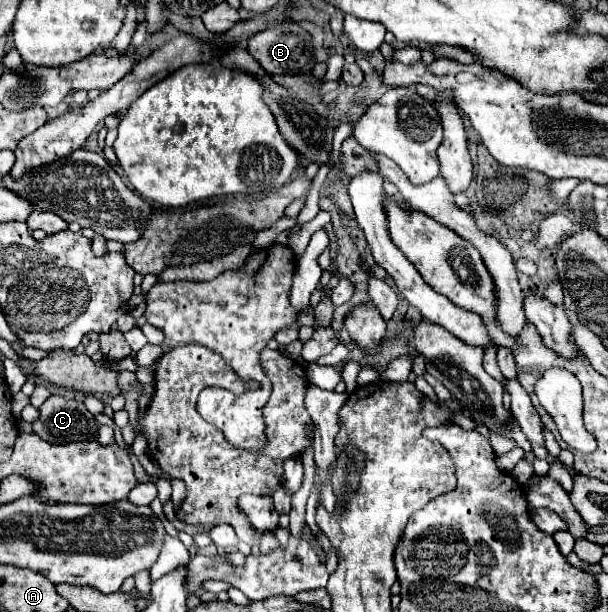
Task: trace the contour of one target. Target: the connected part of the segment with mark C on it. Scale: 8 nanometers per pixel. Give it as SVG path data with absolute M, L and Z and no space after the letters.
M50 395L38 411L40 417L32 423L32 429L38 437L54 445L86 441L100 429L94 415L84 407L84 403L72 397Z

